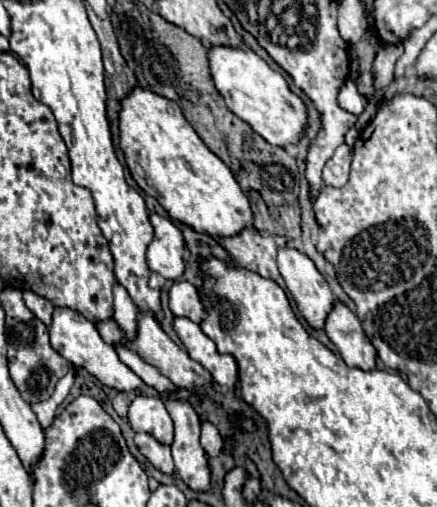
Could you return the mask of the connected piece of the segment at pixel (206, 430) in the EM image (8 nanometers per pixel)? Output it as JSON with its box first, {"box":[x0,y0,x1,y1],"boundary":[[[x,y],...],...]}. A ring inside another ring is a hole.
{"box":[201,421,223,457],"boundary":[[[211,421],[201,423],[201,445],[209,457],[215,457],[223,449],[223,437],[219,435],[219,429]]]}

